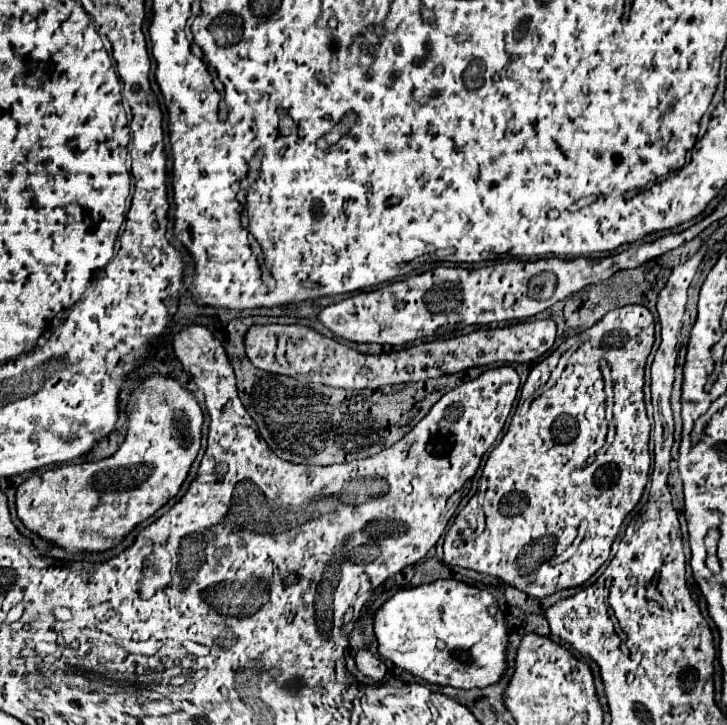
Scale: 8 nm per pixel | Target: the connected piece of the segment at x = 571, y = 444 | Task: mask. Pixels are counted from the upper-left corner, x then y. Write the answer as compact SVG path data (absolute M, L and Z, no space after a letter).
M645 306L611 310L589 330L567 338L531 370L521 392L529 396L521 396L507 434L489 454L479 490L469 504L473 508L459 514L473 518L483 512L485 530L473 532L473 522L465 530L467 520L465 526L451 528L443 544L445 564L497 576L535 598L581 586L601 568L625 516L641 500L651 468L651 424L643 404L643 372L655 342L653 326L653 314Z

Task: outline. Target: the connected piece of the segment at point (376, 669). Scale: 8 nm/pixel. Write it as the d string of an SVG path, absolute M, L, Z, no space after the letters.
M359 650L355 654L355 664L367 678L371 678L375 682L381 682L385 678L385 674L387 674L385 662L379 656L371 654L369 650Z

